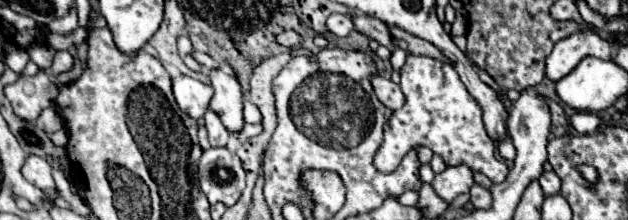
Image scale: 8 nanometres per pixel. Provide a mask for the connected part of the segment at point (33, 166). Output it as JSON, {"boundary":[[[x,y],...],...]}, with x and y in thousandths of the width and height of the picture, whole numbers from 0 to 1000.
{"boundary":[[[45,709],[41,745],[35,755],[35,800],[54,836],[64,864],[76,864],[86,855],[86,809],[83,809],[83,764],[80,745],[64,718],[64,709]]]}

